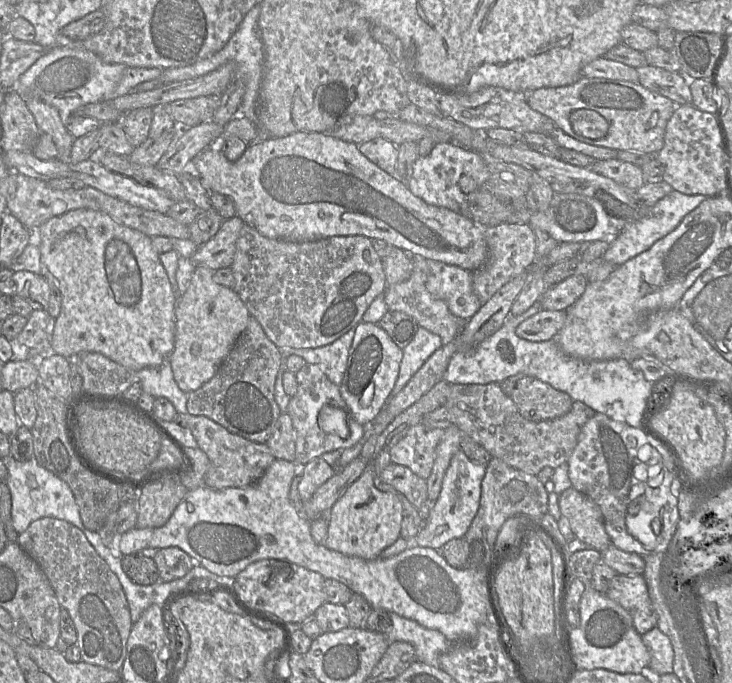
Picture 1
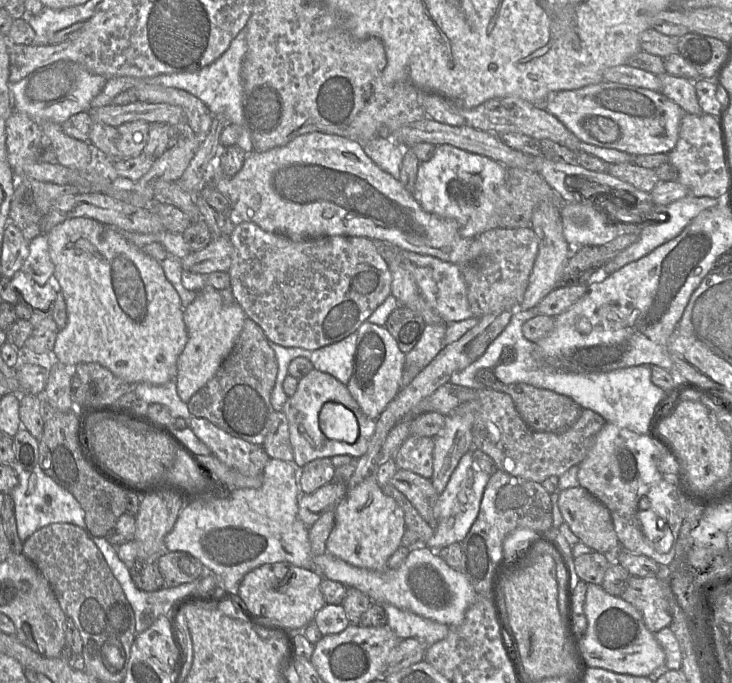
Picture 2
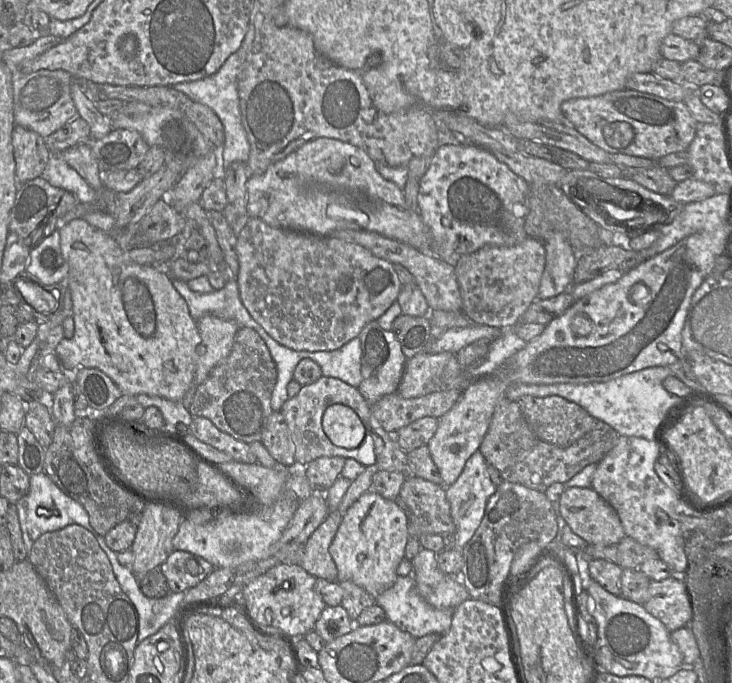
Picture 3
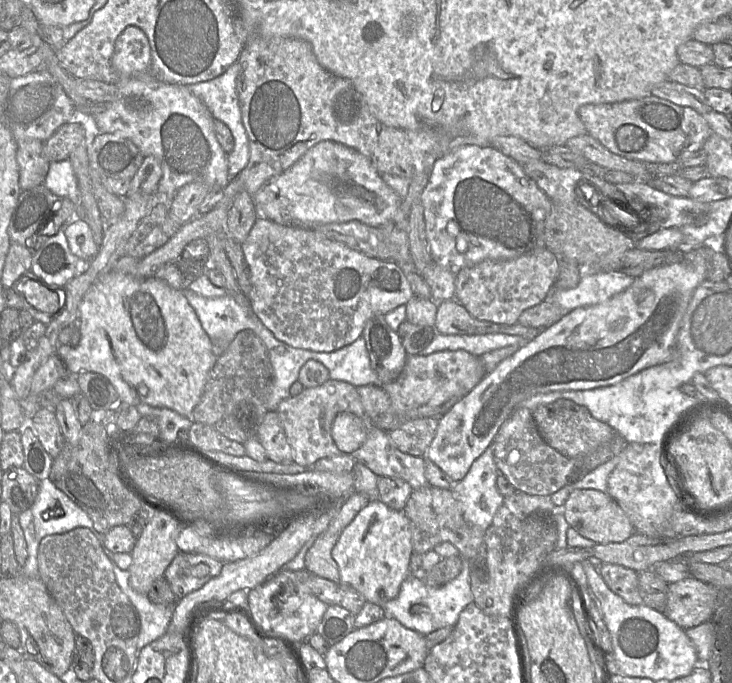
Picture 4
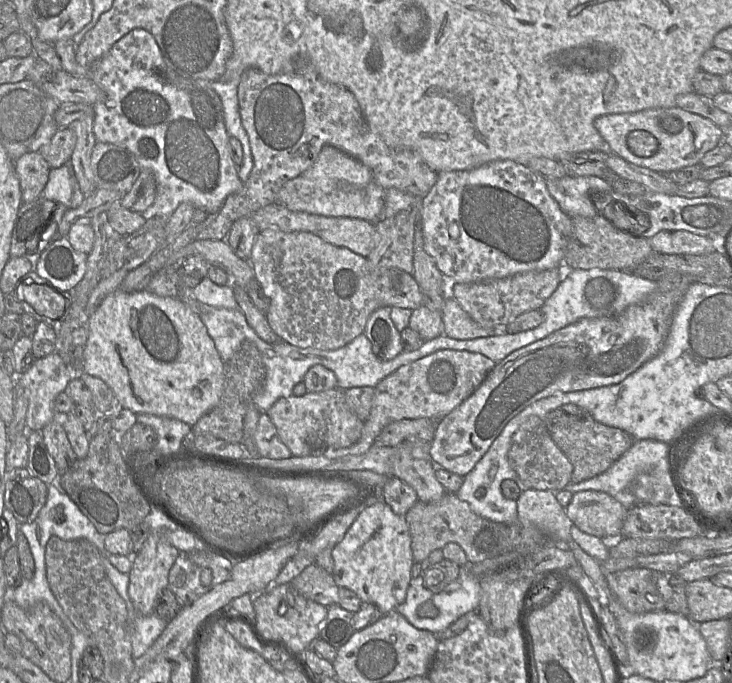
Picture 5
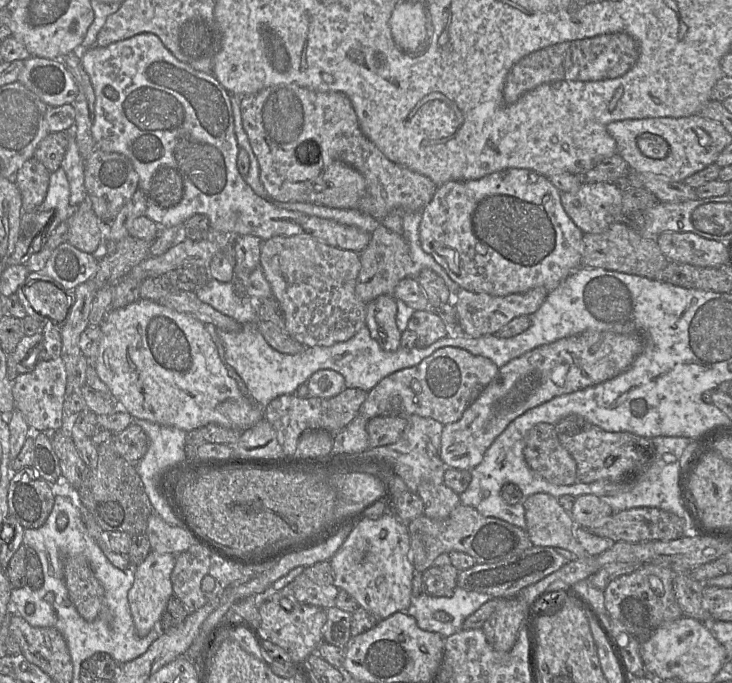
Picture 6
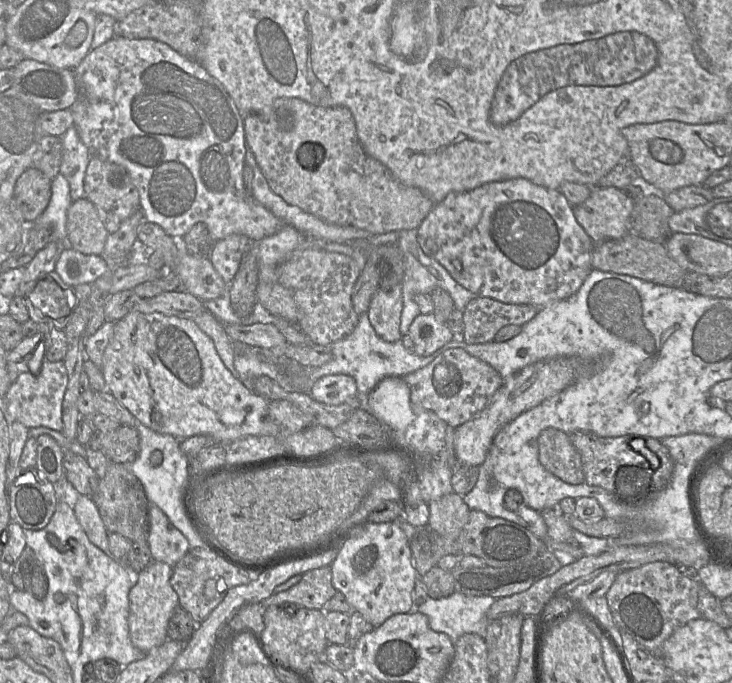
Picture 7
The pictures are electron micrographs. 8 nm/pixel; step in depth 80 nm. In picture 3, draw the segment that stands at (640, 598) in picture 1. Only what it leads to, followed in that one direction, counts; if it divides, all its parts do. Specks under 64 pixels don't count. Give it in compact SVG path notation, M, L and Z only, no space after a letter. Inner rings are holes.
M680 575L651 581L649 598L643 604L647 612L659 619L671 632L692 619L692 606L687 587Z

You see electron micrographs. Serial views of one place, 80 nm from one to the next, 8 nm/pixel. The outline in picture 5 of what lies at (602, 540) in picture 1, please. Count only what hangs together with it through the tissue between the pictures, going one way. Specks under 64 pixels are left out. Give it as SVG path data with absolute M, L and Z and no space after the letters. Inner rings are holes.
M596 490L579 491L565 510L575 526L601 538L609 548L620 542L628 509L611 495Z

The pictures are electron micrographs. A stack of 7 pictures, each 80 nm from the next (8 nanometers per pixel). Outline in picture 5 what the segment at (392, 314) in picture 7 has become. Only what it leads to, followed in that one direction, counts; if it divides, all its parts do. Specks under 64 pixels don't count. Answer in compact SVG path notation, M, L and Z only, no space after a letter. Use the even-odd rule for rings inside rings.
M389 306L375 310L369 316L364 330L373 353L384 361L392 360L403 352L400 332L396 329L390 314Z

